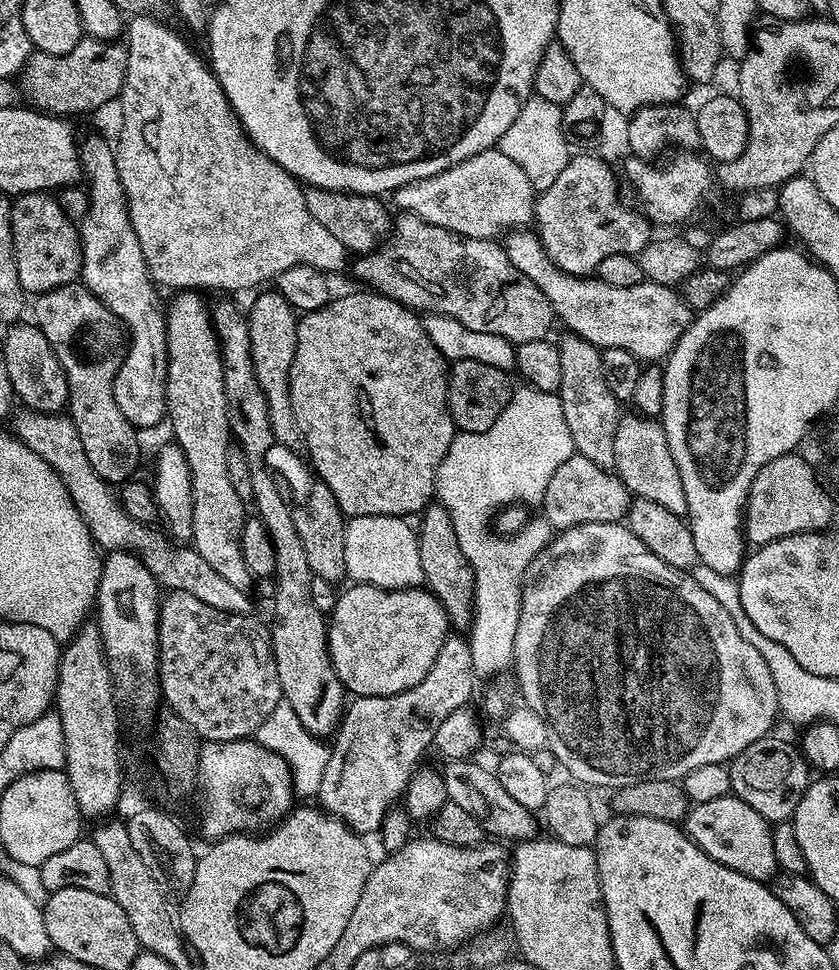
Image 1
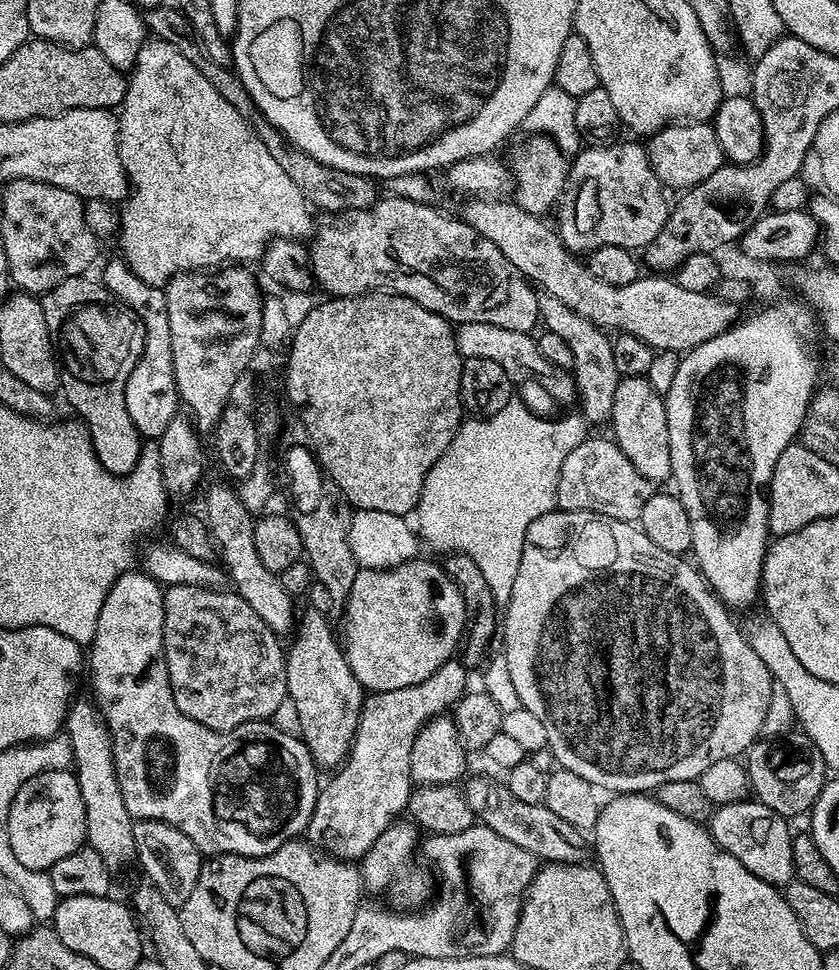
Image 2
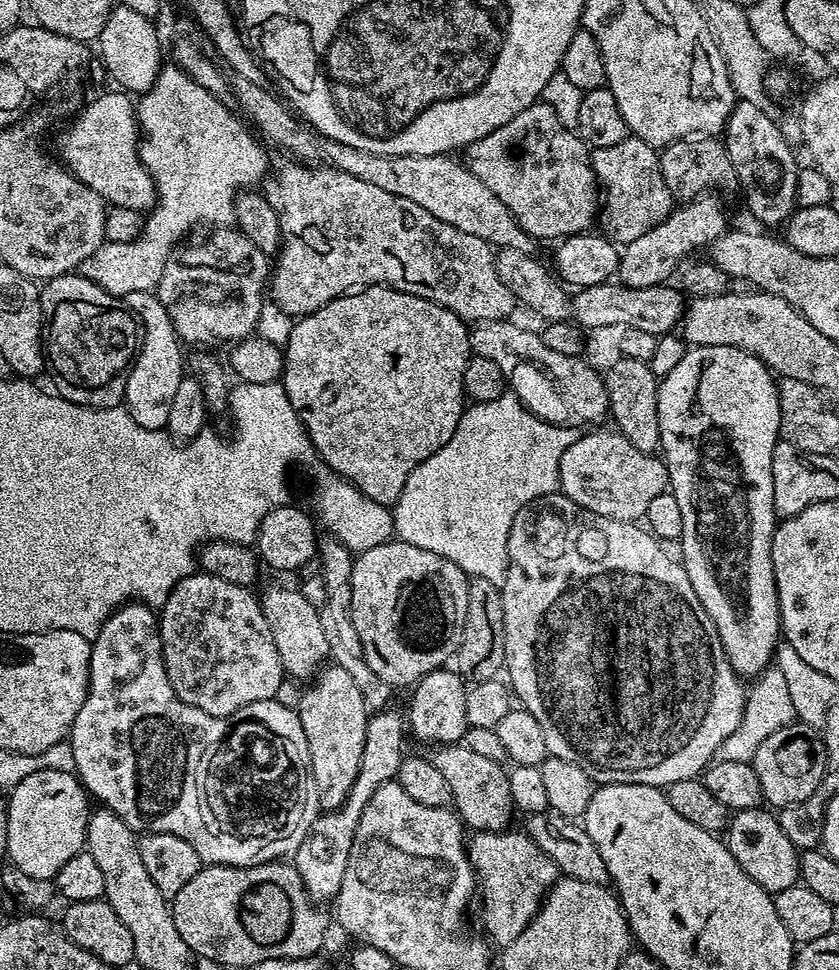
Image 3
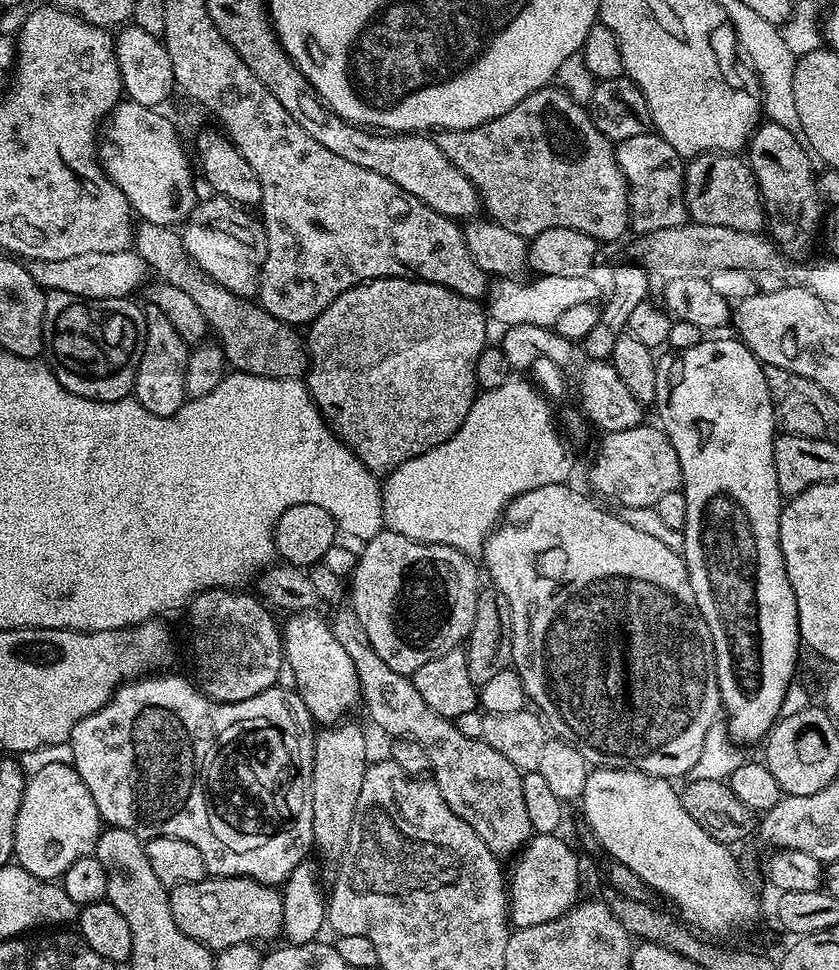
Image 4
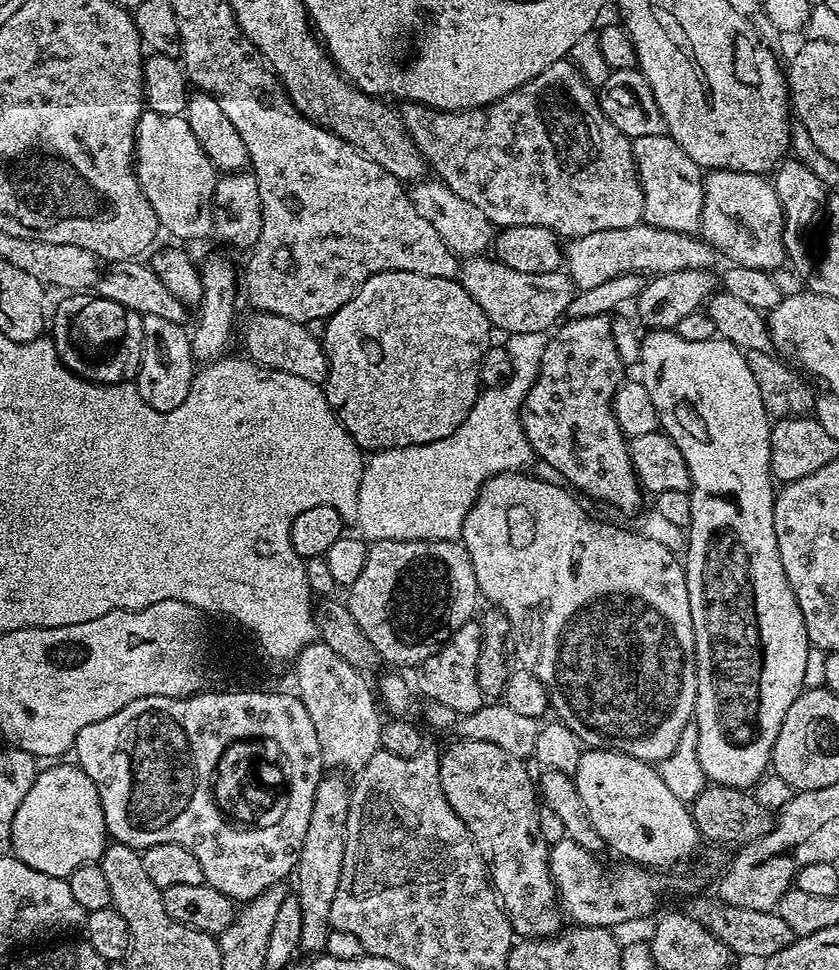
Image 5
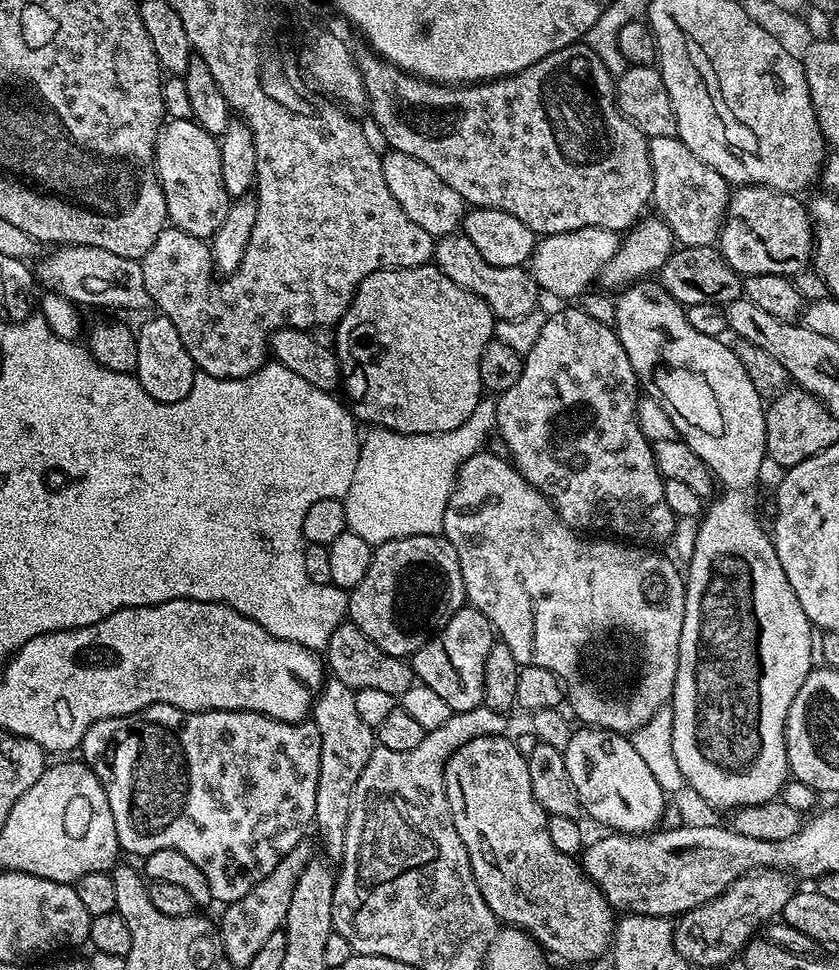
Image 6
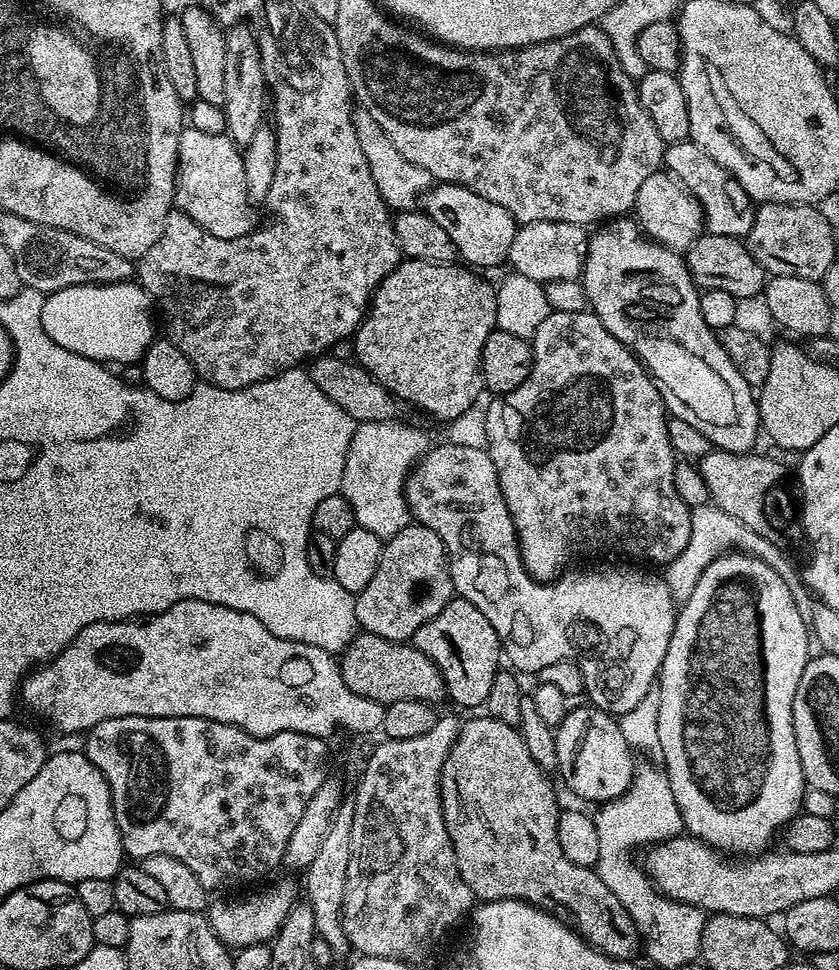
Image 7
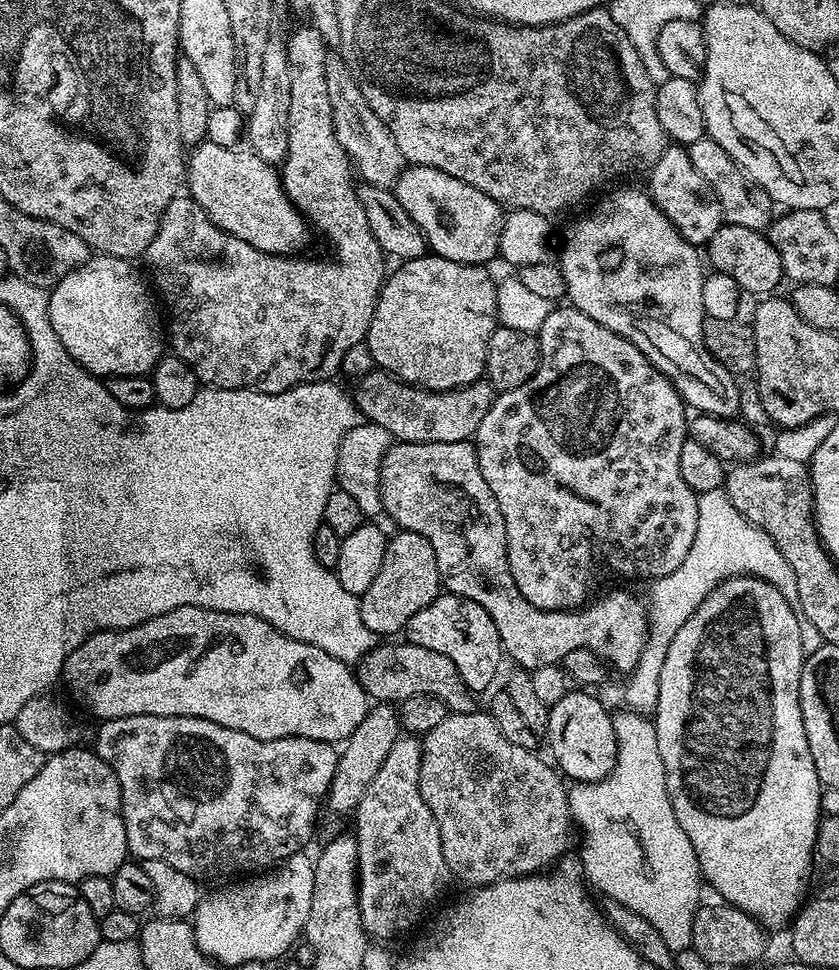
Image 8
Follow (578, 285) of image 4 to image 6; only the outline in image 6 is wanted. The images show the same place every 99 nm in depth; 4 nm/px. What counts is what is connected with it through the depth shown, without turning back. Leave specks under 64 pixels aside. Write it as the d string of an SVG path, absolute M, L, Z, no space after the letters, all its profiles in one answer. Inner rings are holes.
M454 231L449 236L441 236L435 241L432 260L435 267L442 274L446 274L446 278L450 278L450 282L458 282L458 286L478 294L478 298L482 298L486 306L490 306L497 320L517 320L537 311L539 304L536 303L542 297L542 289L532 277L531 271L523 267L490 266L490 262L486 262L486 258L478 254L474 242L470 242L470 238L459 231Z

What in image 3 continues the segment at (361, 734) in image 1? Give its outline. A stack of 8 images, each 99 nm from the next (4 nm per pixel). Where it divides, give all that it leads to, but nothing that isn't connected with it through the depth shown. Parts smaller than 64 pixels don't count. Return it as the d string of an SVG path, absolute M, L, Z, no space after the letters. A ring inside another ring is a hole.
M376 710L368 717L366 726L366 746L362 746L362 762L358 766L358 778L354 778L354 786L342 802L340 808L334 808L317 815L312 829L302 838L298 846L294 863L302 882L308 891L308 897L314 902L320 900L335 901L342 886L342 874L346 874L346 862L350 862L350 846L354 846L354 834L358 830L358 822L362 818L362 810L366 810L366 802L374 798L374 790L378 786L396 780L400 764L406 755L404 749L404 732L406 736L406 720L393 710Z

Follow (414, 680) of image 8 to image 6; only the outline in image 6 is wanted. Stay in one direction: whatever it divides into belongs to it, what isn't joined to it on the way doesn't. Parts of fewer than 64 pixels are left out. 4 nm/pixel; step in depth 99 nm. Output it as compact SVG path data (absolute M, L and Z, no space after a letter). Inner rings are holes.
M351 622L339 624L334 634L330 634L330 642L326 649L326 668L336 680L353 690L382 690L400 698L403 697L403 692L414 684L414 673L407 659L386 654L386 650L382 650L373 640L366 638L366 634L362 634L362 630L358 630L358 626Z

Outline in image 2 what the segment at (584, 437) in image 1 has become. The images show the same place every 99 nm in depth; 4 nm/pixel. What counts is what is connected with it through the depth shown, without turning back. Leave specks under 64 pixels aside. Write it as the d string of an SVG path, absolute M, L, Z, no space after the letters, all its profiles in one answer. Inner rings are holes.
M540 296L540 314L542 324L547 331L558 334L566 346L570 346L570 354L574 354L574 366L570 369L575 379L575 395L578 397L579 415L596 426L611 421L611 407L614 406L614 392L621 380L618 370L614 370L614 350L609 333L597 328L588 320L579 316L564 302L558 302L553 296Z

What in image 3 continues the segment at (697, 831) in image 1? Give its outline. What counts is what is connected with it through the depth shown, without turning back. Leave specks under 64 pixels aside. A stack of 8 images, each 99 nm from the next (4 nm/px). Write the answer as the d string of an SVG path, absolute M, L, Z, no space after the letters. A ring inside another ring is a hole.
M759 806L735 813L726 829L726 843L742 870L746 870L746 874L750 874L758 886L775 894L794 886L800 880L800 852L782 830L779 819L771 811L768 813L763 810Z

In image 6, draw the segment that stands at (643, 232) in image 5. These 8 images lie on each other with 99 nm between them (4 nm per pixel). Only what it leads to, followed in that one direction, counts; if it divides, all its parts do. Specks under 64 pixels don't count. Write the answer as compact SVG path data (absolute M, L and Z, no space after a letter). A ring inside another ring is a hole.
M583 228L573 232L563 232L553 236L543 237L537 243L536 249L532 251L530 261L530 271L536 283L540 285L545 293L552 296L561 296L562 299L568 300L571 296L580 298L584 293L597 283L600 272L608 265L610 258L620 249L621 237L617 233L606 230L605 228Z

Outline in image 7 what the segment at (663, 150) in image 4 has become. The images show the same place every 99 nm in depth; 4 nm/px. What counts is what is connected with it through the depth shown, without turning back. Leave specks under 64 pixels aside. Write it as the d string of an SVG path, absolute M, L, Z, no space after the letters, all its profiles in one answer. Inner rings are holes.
M690 138L677 144L667 145L664 150L663 167L700 203L700 208L704 212L707 235L747 237L756 217L754 201L727 170L718 166L718 162L710 158L710 154L706 154L706 150L699 148Z

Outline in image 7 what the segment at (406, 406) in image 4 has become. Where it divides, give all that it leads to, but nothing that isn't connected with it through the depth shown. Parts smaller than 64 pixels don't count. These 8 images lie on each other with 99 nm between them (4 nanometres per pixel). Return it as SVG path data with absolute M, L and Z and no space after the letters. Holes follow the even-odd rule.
M401 259L400 265L382 281L372 293L372 298L367 312L364 314L364 321L354 333L356 340L355 363L361 364L376 381L391 392L397 401L413 404L416 408L421 408L428 415L436 420L456 420L459 416L464 416L476 404L480 392L485 391L484 379L480 373L480 359L482 358L482 346L486 346L486 338L490 338L492 332L497 331L496 326L496 288L488 280L483 280L479 271L468 266L461 266L459 263L435 264L425 260Z

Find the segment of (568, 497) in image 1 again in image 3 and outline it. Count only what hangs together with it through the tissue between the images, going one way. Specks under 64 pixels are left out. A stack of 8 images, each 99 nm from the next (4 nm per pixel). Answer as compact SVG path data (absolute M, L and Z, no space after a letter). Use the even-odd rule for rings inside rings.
M588 430L585 436L584 433L577 435L575 442L566 450L566 454L562 454L559 491L569 496L579 508L598 514L602 518L639 521L646 514L653 498L658 498L658 494L662 494L669 487L668 466L659 455L643 452L632 445L619 431L594 431L598 430Z

